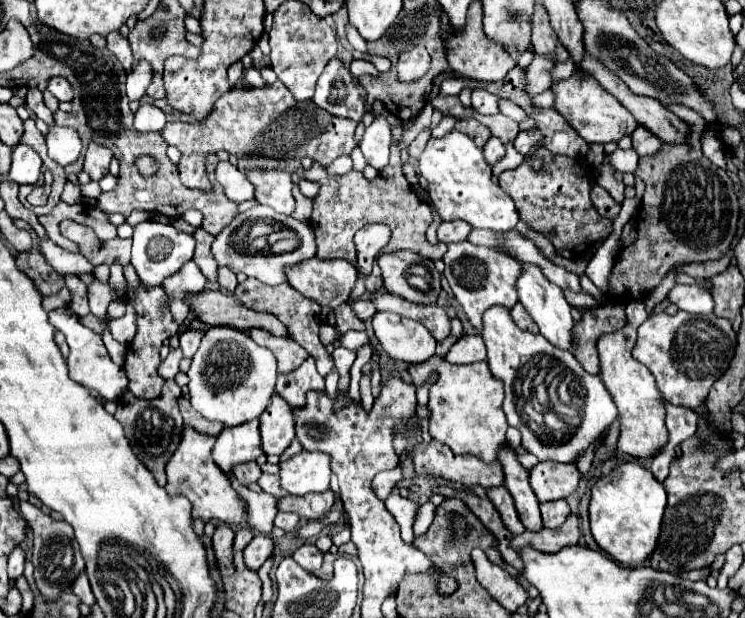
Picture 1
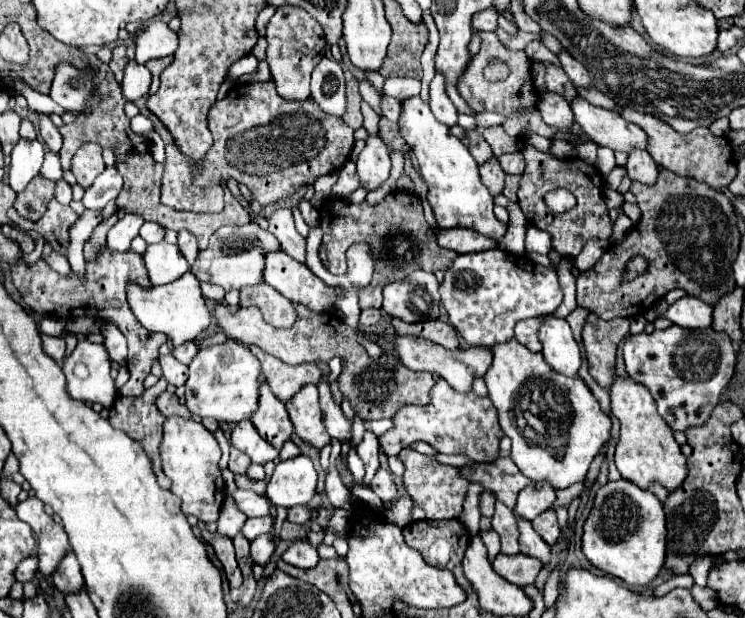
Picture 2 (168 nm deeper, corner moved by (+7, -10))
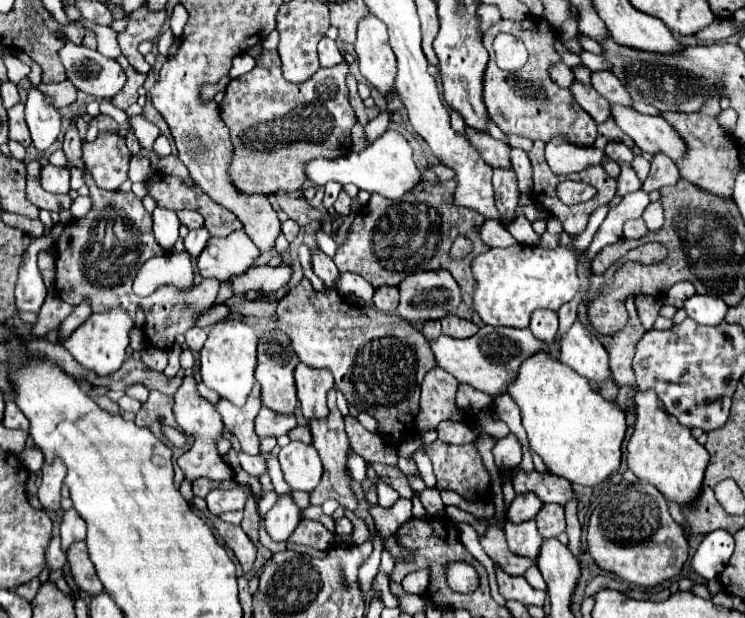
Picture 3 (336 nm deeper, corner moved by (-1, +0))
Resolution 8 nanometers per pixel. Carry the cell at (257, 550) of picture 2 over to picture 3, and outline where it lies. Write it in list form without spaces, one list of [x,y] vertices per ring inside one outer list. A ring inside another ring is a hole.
[[[290,494],[280,496],[274,508],[264,516],[266,532],[274,542],[284,542],[300,522],[300,510],[292,504]]]

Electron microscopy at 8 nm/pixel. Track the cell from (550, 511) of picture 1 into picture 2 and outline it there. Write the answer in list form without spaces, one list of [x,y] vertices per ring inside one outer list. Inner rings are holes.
[[[546,510],[544,514],[540,514],[538,518],[532,520],[532,528],[542,536],[542,540],[550,546],[554,546],[554,542],[558,540],[560,534],[560,526],[556,522],[556,512],[554,510]]]

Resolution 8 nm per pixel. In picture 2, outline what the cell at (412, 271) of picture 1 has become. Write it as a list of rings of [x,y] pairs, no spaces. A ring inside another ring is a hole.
[[[418,270],[402,282],[388,284],[384,288],[382,310],[408,324],[436,320],[440,310],[436,276]]]

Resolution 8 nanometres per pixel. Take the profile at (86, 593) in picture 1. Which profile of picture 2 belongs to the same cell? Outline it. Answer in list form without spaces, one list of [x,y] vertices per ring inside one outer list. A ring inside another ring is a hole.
[[[68,548],[68,554],[64,554],[64,558],[60,560],[60,566],[52,574],[52,582],[62,594],[74,594],[84,584],[84,578],[80,574],[80,564],[72,548]]]

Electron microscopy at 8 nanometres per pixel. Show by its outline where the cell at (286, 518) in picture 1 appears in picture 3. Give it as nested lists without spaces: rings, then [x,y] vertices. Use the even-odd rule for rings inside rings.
[[[332,388],[328,392],[328,416],[326,418],[312,418],[308,422],[310,426],[310,432],[312,432],[312,446],[318,450],[320,458],[322,458],[322,464],[324,464],[324,476],[322,476],[322,482],[316,486],[316,490],[310,494],[310,504],[312,506],[320,506],[322,502],[326,502],[328,498],[334,498],[338,500],[346,510],[356,510],[358,504],[356,504],[356,498],[350,490],[350,480],[346,476],[346,454],[348,454],[348,436],[344,432],[344,420],[342,420],[342,414],[340,410],[336,408],[336,390]]]

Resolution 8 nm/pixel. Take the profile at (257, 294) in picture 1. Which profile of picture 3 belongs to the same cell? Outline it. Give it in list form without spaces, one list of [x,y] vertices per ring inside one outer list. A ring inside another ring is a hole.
[[[352,414],[344,416],[346,434],[350,438],[350,446],[356,454],[360,454],[366,462],[378,462],[378,464],[396,464],[398,454],[394,448],[386,446],[384,440],[372,432],[368,432]]]

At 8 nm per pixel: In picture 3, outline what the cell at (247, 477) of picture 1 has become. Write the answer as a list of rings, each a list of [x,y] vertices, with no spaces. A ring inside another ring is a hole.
[[[256,384],[244,406],[238,408],[228,400],[220,400],[216,404],[216,410],[220,412],[224,426],[240,440],[242,452],[252,454],[252,456],[256,456],[260,452],[258,436],[254,432],[254,418],[256,418],[258,410],[262,408],[258,396],[260,396],[260,390],[258,390],[258,384]]]

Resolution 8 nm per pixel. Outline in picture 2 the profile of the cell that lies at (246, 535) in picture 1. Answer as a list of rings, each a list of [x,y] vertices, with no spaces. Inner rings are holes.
[[[264,516],[264,518],[248,518],[246,522],[244,522],[244,528],[242,528],[242,532],[244,532],[244,536],[248,538],[248,540],[254,540],[258,534],[264,534],[264,532],[272,532],[272,528],[274,528],[274,516]]]

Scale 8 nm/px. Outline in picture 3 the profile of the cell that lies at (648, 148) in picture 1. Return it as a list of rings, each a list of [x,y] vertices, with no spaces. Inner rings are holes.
[[[658,152],[652,158],[652,168],[650,168],[650,174],[644,180],[642,188],[644,188],[644,192],[652,192],[652,190],[658,190],[662,186],[676,184],[676,178],[680,178],[680,172],[678,172],[674,160],[668,158],[666,154]]]

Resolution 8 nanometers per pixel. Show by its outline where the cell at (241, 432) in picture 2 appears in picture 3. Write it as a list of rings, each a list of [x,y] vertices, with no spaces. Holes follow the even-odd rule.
[[[260,408],[256,416],[256,434],[260,438],[274,436],[280,438],[288,434],[292,428],[296,428],[296,418],[292,416],[276,416],[276,412],[268,412],[268,408]]]

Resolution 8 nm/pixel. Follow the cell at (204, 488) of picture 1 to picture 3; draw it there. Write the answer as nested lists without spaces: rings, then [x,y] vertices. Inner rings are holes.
[[[186,376],[184,384],[174,394],[174,416],[176,416],[176,422],[178,422],[180,430],[186,436],[192,436],[192,448],[178,458],[178,466],[184,470],[186,480],[190,480],[190,482],[194,482],[198,478],[208,478],[212,482],[232,480],[234,470],[222,460],[222,456],[218,454],[218,448],[216,448],[216,444],[218,444],[218,440],[222,438],[222,432],[224,432],[222,416],[216,412],[216,408],[210,402],[206,402],[198,394],[196,380],[192,376]]]

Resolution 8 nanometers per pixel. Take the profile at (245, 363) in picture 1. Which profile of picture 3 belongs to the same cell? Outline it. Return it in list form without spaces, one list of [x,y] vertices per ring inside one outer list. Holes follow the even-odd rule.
[[[222,320],[212,326],[208,340],[200,350],[200,378],[206,388],[218,392],[220,398],[242,406],[254,388],[254,370],[258,362],[258,338],[242,320]]]

